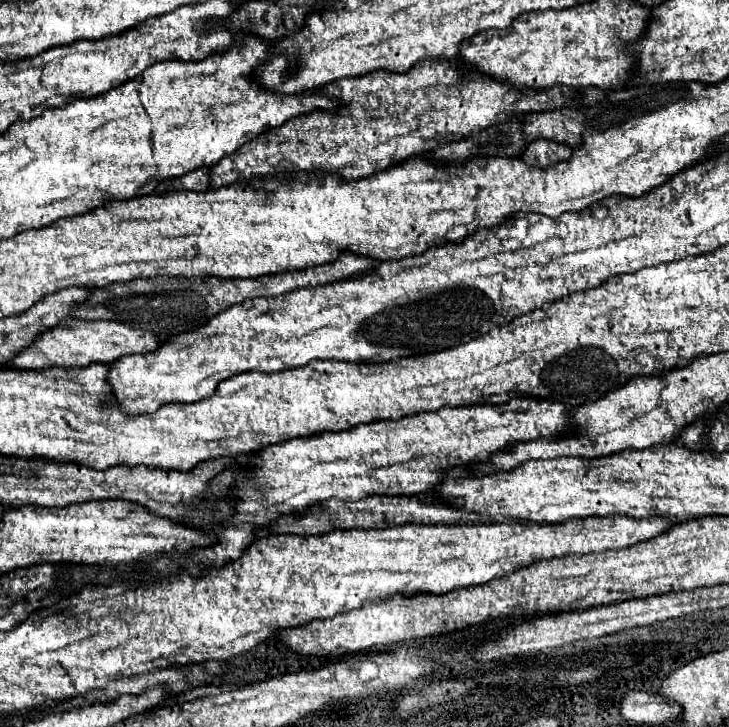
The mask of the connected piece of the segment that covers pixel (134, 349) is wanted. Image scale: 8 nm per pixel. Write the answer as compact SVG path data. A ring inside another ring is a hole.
M63 321L63 325L57 325L55 329L49 329L47 333L41 333L29 349L23 349L23 353L17 353L11 359L11 369L43 369L51 365L59 367L81 367L91 363L111 363L123 355L131 353L149 353L159 347L159 339L153 333L131 329L117 321Z

